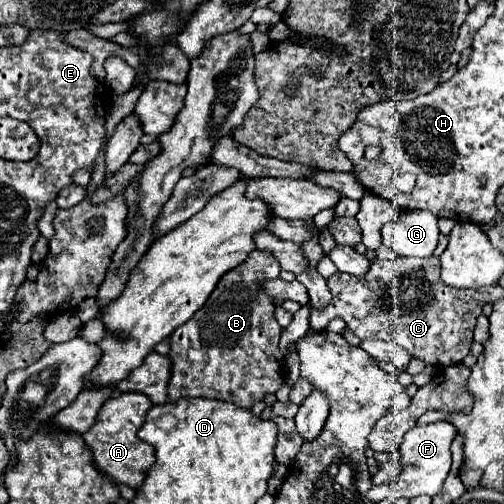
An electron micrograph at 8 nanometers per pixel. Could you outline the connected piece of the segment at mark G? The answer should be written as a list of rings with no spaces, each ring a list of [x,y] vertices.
[[[401,210],[395,220],[381,228],[383,244],[389,246],[397,256],[431,256],[437,238],[437,216],[429,210]]]

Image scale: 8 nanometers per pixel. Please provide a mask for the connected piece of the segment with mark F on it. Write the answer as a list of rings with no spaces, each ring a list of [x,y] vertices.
[[[435,422],[435,424],[427,424],[427,426],[415,426],[413,430],[409,430],[405,434],[405,442],[401,446],[401,460],[403,460],[403,472],[399,478],[395,478],[393,482],[381,484],[381,486],[373,486],[371,492],[367,494],[369,500],[373,502],[381,502],[387,498],[415,498],[415,496],[435,496],[441,492],[443,482],[451,470],[451,442],[455,438],[457,430],[453,424],[449,422]]]

